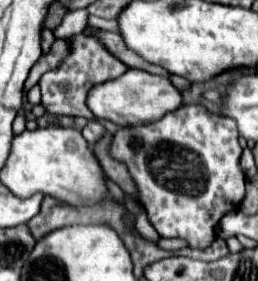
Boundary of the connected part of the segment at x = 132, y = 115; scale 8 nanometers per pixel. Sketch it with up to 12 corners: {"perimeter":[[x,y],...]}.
{"perimeter":[[129,68],[89,90],[117,126],[151,124],[181,106],[169,78]]}

